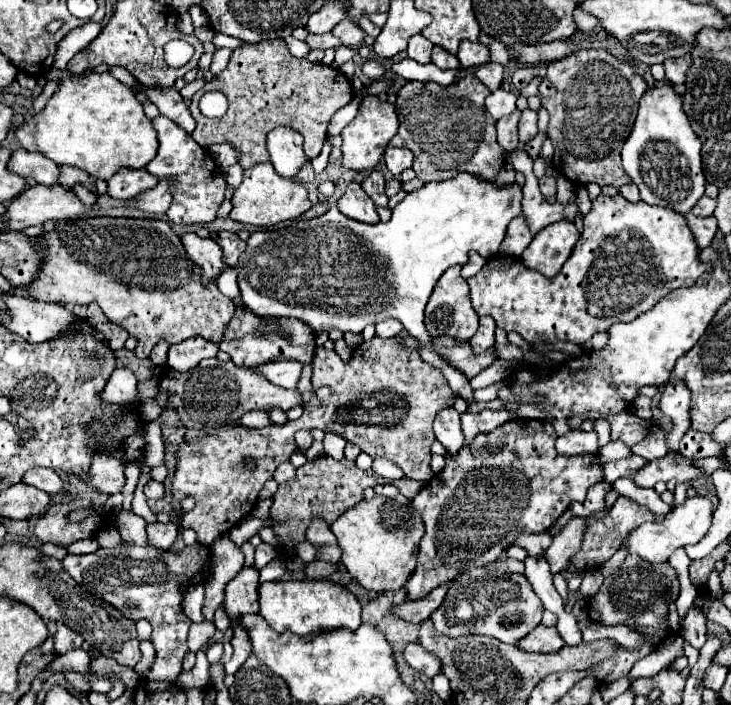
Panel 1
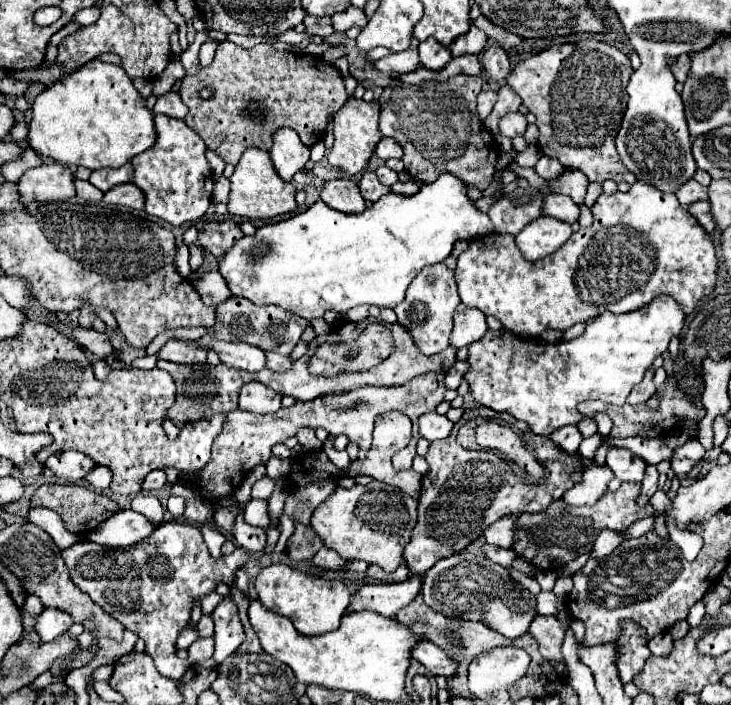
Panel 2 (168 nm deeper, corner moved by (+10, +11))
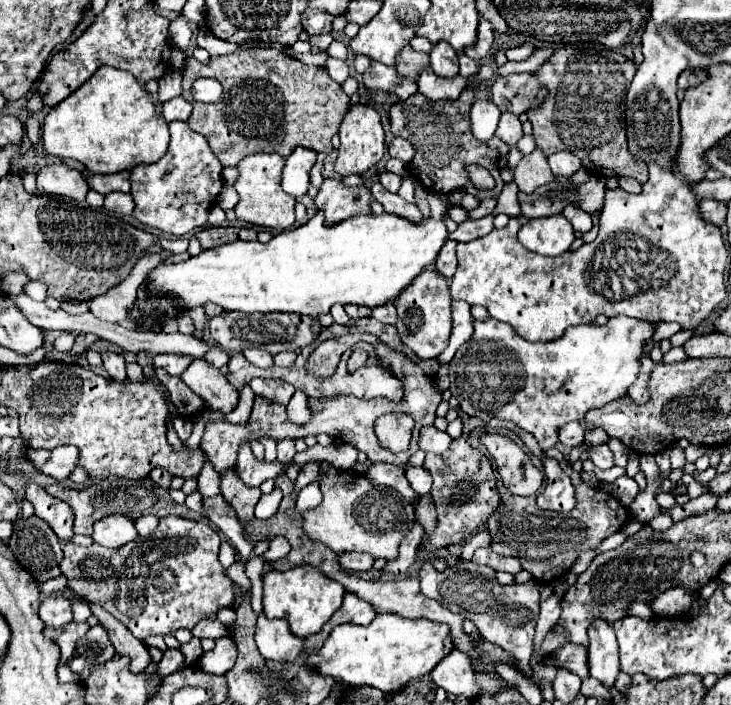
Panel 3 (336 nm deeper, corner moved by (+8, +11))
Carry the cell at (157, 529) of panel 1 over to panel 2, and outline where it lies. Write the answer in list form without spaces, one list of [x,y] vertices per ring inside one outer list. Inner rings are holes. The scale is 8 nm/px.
[[[118,510],[114,516],[104,520],[98,528],[94,528],[88,538],[102,546],[126,548],[148,538],[154,532],[156,524],[152,524],[144,514],[134,510]]]

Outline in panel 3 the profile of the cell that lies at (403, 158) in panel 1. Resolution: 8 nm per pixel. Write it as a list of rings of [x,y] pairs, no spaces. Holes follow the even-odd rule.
[[[394,138],[388,150],[390,150],[390,156],[392,156],[392,158],[398,158],[398,160],[402,160],[402,162],[406,162],[406,164],[410,164],[410,160],[414,158],[414,148],[412,148],[412,144],[410,144],[408,140],[404,140],[404,138]]]

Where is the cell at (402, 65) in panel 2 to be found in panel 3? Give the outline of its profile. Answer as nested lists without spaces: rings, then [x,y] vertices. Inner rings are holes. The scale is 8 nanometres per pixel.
[[[424,68],[420,74],[420,94],[426,96],[430,102],[440,100],[456,100],[464,88],[472,82],[468,78],[440,78],[430,68]]]

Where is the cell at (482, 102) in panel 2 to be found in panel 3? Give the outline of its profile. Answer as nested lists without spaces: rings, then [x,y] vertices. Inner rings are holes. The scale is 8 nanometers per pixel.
[[[476,100],[472,104],[472,112],[470,112],[470,128],[476,140],[480,142],[488,142],[498,126],[500,120],[500,110],[496,108],[496,104],[492,100]]]

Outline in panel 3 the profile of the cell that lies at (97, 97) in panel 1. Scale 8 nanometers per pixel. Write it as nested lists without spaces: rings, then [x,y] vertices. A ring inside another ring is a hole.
[[[102,66],[96,74],[80,86],[72,96],[54,106],[42,126],[44,150],[56,158],[72,158],[86,166],[90,174],[116,174],[122,170],[132,170],[138,164],[152,164],[166,154],[168,148],[168,124],[162,118],[162,102],[156,94],[144,90],[130,72],[122,72],[110,66]]]

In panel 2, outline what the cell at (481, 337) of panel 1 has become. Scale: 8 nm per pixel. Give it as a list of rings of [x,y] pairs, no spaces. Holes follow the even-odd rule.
[[[460,304],[454,314],[454,330],[450,336],[450,344],[456,348],[468,346],[484,336],[488,330],[486,316],[478,308],[468,308],[466,304]]]

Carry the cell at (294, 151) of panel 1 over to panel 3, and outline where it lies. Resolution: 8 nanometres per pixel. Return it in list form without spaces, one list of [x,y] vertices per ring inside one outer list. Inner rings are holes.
[[[296,148],[288,158],[282,174],[282,188],[296,200],[308,192],[310,170],[316,164],[316,152],[306,148]]]

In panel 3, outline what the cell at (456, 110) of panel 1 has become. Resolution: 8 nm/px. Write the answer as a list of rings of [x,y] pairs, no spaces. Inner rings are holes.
[[[466,88],[458,100],[454,102],[430,102],[428,98],[422,98],[422,94],[414,94],[408,100],[400,100],[390,110],[390,126],[394,136],[410,140],[410,144],[416,150],[416,156],[412,160],[414,170],[418,172],[418,180],[428,192],[444,192],[450,194],[458,188],[464,188],[468,194],[474,194],[478,200],[484,198],[496,198],[502,188],[504,180],[498,174],[498,152],[490,150],[486,144],[474,140],[470,130],[470,106],[474,102],[474,90]],[[466,164],[482,164],[490,170],[490,174],[496,180],[496,186],[492,190],[476,190],[472,182],[466,178]]]

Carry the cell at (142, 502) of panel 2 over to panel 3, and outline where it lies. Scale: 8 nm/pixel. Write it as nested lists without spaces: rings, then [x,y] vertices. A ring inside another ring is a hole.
[[[148,514],[148,516],[142,516],[136,520],[136,530],[140,532],[140,536],[150,536],[158,526],[158,518]]]

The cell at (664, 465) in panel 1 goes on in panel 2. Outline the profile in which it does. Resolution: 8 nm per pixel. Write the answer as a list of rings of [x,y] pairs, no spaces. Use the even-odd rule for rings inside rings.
[[[612,448],[606,456],[606,466],[622,482],[642,482],[648,464],[626,448]]]

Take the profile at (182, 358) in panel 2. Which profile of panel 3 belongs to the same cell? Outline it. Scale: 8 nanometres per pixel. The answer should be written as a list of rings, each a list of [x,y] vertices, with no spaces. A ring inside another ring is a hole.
[[[194,360],[180,376],[202,400],[208,408],[216,412],[232,412],[238,404],[238,392],[220,374],[220,370],[212,368],[204,360]]]

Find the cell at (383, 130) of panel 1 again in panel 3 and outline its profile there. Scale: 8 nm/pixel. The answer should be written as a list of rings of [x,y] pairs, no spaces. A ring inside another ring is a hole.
[[[356,104],[348,110],[348,114],[342,120],[340,126],[340,150],[338,150],[338,158],[334,162],[334,170],[340,176],[348,176],[348,174],[364,174],[366,170],[370,170],[382,156],[384,156],[384,130],[380,124],[380,114],[370,108],[370,106],[362,106]]]

